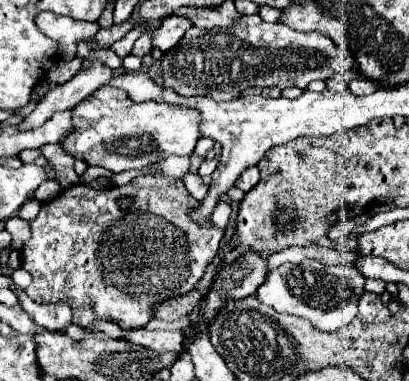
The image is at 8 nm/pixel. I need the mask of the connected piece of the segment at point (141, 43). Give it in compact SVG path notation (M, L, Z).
M150 32L142 34L134 43L131 54L139 57L144 57L152 50L152 35Z

